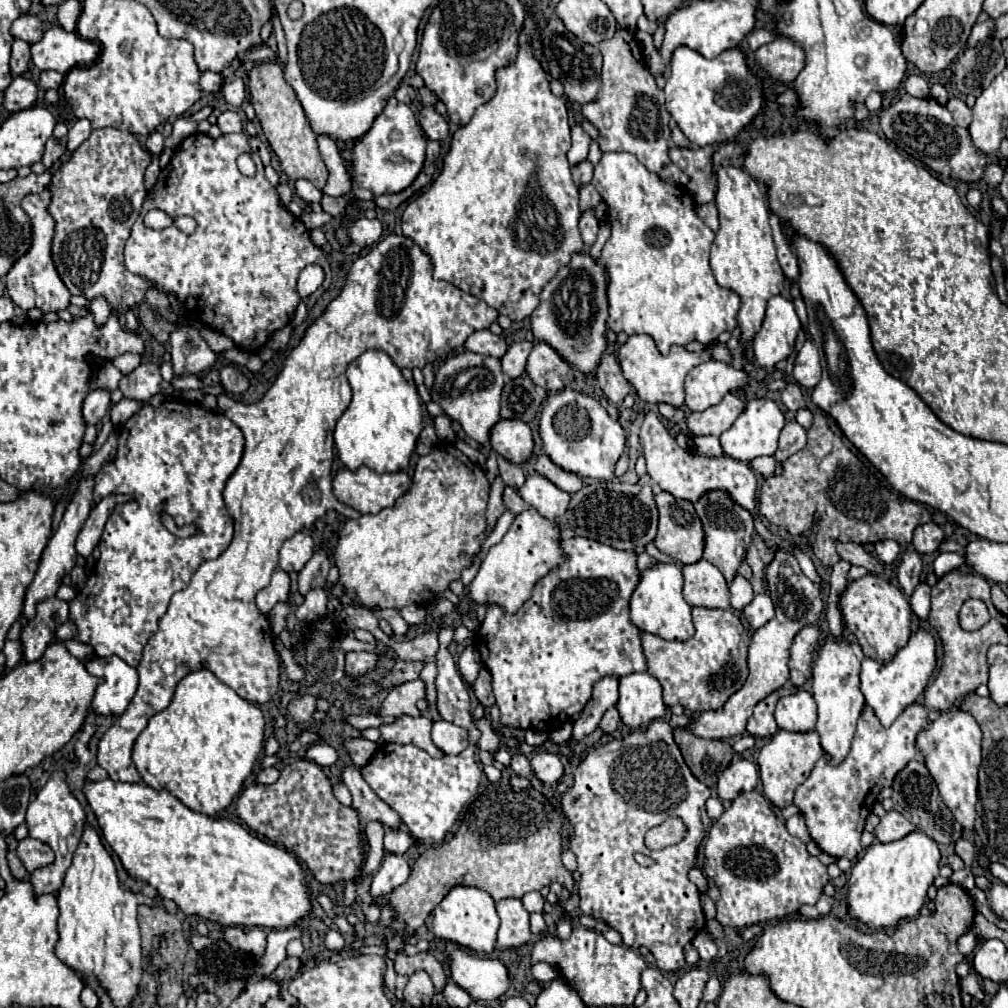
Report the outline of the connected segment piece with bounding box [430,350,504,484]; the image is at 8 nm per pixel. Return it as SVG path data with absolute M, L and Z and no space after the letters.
M460 352L450 358L446 358L434 376L434 384L430 390L430 396L440 408L450 416L452 420L460 422L464 432L480 442L484 448L488 448L489 456L485 464L488 482L492 484L494 478L498 478L497 453L490 445L490 430L496 426L500 420L500 394L504 388L504 376L502 376L502 366L498 358L492 356L482 356L474 352Z

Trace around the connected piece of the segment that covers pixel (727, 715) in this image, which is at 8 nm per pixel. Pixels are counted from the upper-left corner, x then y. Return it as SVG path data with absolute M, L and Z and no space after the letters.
M784 548L774 550L772 562L764 570L764 580L768 584L768 594L774 602L776 616L752 634L752 642L750 642L750 648L748 648L748 670L750 670L750 674L746 678L744 686L738 692L734 692L722 708L718 708L716 712L714 710L702 712L688 726L688 732L694 732L696 736L716 736L720 740L720 736L732 738L732 736L746 732L746 722L748 722L754 706L762 698L772 694L774 690L788 684L788 678L790 678L788 676L790 642L794 640L794 636L798 634L800 628L804 628L806 624L816 624L822 610L824 610L824 604L822 604L822 598L820 598L820 588L804 576L804 572L798 566L796 556L790 554L788 550L784 550Z

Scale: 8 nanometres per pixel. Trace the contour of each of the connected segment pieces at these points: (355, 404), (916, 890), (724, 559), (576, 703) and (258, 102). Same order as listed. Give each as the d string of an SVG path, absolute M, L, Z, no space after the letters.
M366 350L364 354L360 354L354 362L348 364L346 376L352 386L352 402L336 422L334 446L338 450L338 458L350 470L368 466L374 472L400 472L408 468L418 434L422 430L422 406L420 406L420 396L416 386L410 386L406 382L400 368L382 350Z
M912 832L890 844L874 842L852 866L848 878L848 914L874 930L896 926L904 918L916 918L926 900L928 886L938 876L938 868L938 846L922 832Z
M710 490L710 494L702 494L698 502L694 504L698 518L702 520L706 542L704 542L704 558L714 564L728 582L732 582L740 562L744 560L746 548L750 544L750 538L754 534L754 518L748 510L742 510L742 506L734 506L730 502L730 494L726 490Z
M582 536L562 540L560 550L564 554L564 562L536 582L530 600L526 600L512 616L504 614L498 606L490 606L474 636L474 646L494 678L492 684L496 704L500 706L502 726L548 732L556 722L572 718L584 708L600 678L622 678L626 674L646 670L640 630L628 620L628 602L640 578L636 552L614 550L612 546Z
M276 62L256 64L248 72L248 92L250 92L250 102L256 110L256 118L260 120L262 132L270 142L270 148L276 152L282 172L288 176L288 180L294 182L298 178L306 178L318 190L322 190L328 178L328 170L320 158L316 134L310 128L310 122L302 110L302 104L296 98L296 92L286 84L280 64Z

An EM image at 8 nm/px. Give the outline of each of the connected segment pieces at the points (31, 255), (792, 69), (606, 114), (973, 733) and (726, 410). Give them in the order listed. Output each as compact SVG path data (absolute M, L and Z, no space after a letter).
M48 188L38 194L28 194L26 198L22 198L22 210L28 214L28 218L32 222L34 238L32 238L30 250L26 254L22 254L22 258L18 258L18 262L14 262L14 266L4 276L6 290L12 298L12 302L18 304L22 310L40 308L42 312L50 312L50 310L58 312L70 304L72 294L66 290L66 284L62 282L62 278L58 278L58 270L56 270L52 254L50 254L56 222L54 222L54 218L50 218L48 206L50 206L50 190Z
M776 38L754 52L756 64L776 82L792 82L804 68L804 58L804 50L786 38Z
M618 28L612 38L600 42L604 58L602 88L594 102L582 106L584 118L588 118L598 130L598 144L602 152L630 152L650 172L660 172L668 162L670 140L670 114L664 108L664 92L656 86L654 76L648 72L642 50L636 36L624 28Z
M952 708L948 712L940 712L940 716L928 724L926 730L920 730L916 738L918 752L924 756L924 764L932 774L942 800L948 810L962 826L974 826L976 818L976 800L978 800L978 766L980 766L980 740L982 732L978 722L958 710Z
M726 394L718 406L712 406L702 412L690 412L686 418L686 428L692 436L720 436L728 430L738 414L744 410L744 400L738 394Z

